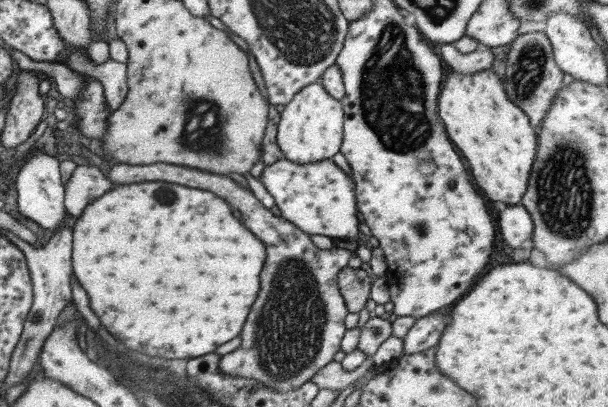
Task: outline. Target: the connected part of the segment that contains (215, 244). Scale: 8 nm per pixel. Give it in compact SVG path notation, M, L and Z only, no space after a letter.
M142 182L142 184L126 184L126 186L116 186L108 192L104 192L100 198L90 202L82 214L71 219L72 228L72 274L80 282L80 286L86 290L90 310L98 316L102 328L116 338L124 348L142 352L146 356L158 356L158 358L196 358L202 354L212 352L216 346L232 340L242 324L244 318L250 310L250 304L254 302L258 294L258 274L262 270L264 262L264 246L232 216L228 204L220 198L216 198L212 192L202 192L196 188L186 188L170 182Z

